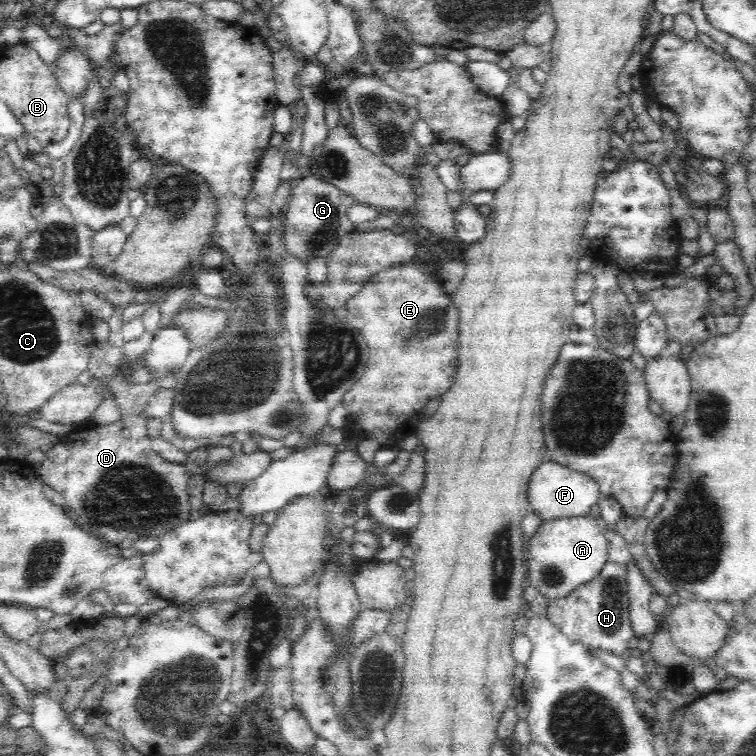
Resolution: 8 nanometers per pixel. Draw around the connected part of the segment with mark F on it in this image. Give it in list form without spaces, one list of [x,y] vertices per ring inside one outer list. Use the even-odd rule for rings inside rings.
[[[551,461],[543,462],[536,468],[528,486],[528,513],[536,513],[543,522],[589,515],[599,500],[600,488],[588,474],[578,473]]]

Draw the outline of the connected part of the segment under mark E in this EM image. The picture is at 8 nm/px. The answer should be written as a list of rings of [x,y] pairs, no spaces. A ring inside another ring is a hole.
[[[416,262],[395,265],[375,274],[356,296],[346,301],[344,306],[334,310],[334,315],[346,326],[356,329],[368,343],[368,362],[352,388],[344,394],[342,404],[348,410],[346,417],[346,438],[350,447],[355,447],[360,439],[374,439],[382,448],[396,447],[404,438],[417,434],[418,416],[427,402],[448,392],[455,379],[458,358],[459,316],[439,277],[425,270]]]

